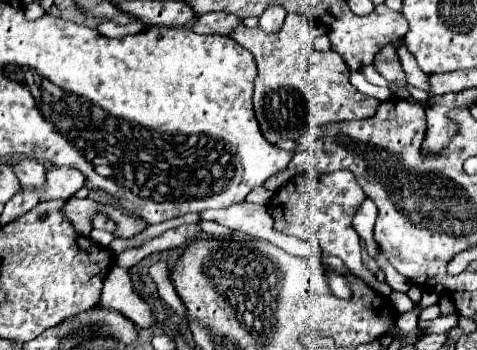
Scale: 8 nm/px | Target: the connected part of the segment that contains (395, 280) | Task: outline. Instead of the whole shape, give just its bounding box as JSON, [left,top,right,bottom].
[375,246,409,292]

